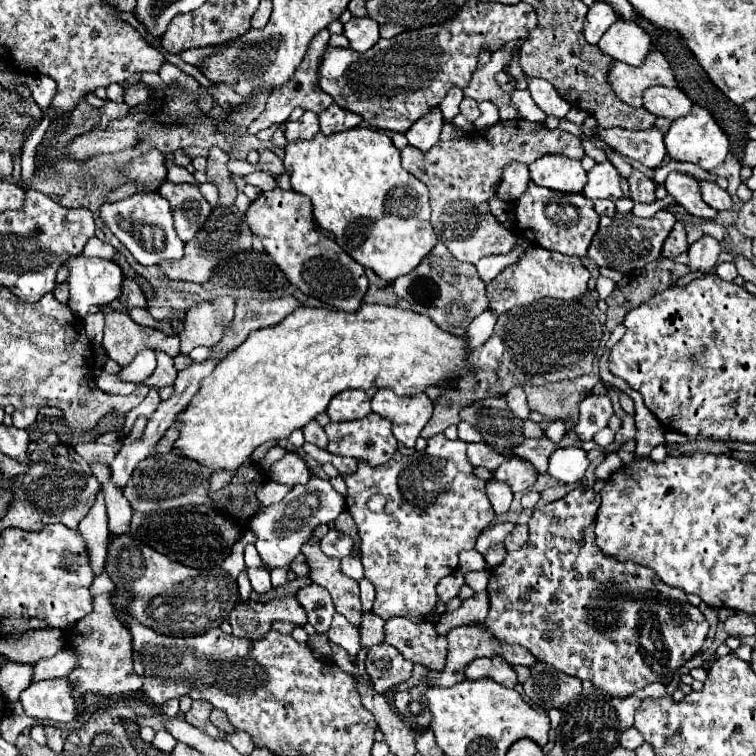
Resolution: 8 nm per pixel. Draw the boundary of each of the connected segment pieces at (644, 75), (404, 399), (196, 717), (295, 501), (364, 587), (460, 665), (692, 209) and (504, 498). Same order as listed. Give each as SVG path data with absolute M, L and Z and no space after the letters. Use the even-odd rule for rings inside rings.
M651 50L641 66L613 62L607 74L615 96L635 108L643 106L643 90L651 86L677 86L669 62L657 50Z
M381 388L371 400L371 410L391 422L391 432L403 446L413 448L433 416L433 402L427 394L397 396L389 388Z
M195 700L195 702L193 702L193 708L185 714L185 720L187 720L189 724L201 728L203 732L207 732L207 734L213 736L213 738L225 738L227 734L211 724L211 720L209 720L211 710L213 710L213 706L211 706L209 702L205 702L205 700Z
M311 476L307 484L293 486L291 492L279 504L261 508L249 522L249 528L257 534L255 546L261 554L261 560L269 570L289 568L293 558L301 552L303 542L311 536L311 530L321 524L333 522L343 510L345 510L345 498L339 492L335 492L329 480Z
M361 578L359 580L359 588L360 588L360 601L362 604L363 612L371 612L373 606L373 598L375 598L375 590L373 590L373 586L365 580L365 578Z
M473 624L473 626L459 626L459 628L453 628L449 634L447 634L447 642L449 642L449 660L445 664L445 670L443 672L431 672L431 686L445 686L445 688L451 688L459 682L465 680L465 666L469 662L473 662L475 658L481 658L481 656L501 656L505 658L509 664L523 664L523 666L533 666L537 658L533 658L527 650L523 650L523 646L511 646L507 642L501 642L497 640L489 630L487 626L481 626L481 624Z
M671 172L665 180L667 192L675 198L679 206L683 206L691 216L705 218L705 220L715 220L717 210L707 206L699 194L699 182L695 178L683 176L679 172Z
M487 482L487 496L491 500L491 508L495 514L505 514L511 506L513 500L513 492L505 482Z

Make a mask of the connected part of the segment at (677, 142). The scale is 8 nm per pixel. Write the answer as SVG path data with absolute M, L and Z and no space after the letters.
M693 104L691 112L687 116L683 116L683 118L679 118L671 124L663 142L665 142L665 148L667 148L667 156L671 160L693 162L693 164L699 164L707 172L711 172L715 166L719 166L729 152L729 140L727 140L725 132L717 126L713 116L697 104Z

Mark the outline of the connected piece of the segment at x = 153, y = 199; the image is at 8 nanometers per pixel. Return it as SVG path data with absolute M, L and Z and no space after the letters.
M139 192L121 202L105 202L101 206L101 220L143 266L157 264L159 260L183 258L183 242L177 238L177 232L173 228L173 214L169 202L159 192L155 194Z

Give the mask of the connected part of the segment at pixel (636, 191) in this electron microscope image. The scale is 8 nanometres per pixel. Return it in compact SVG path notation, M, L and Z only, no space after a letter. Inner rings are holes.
M633 170L631 176L627 178L627 182L629 182L629 198L633 202L645 202L645 204L655 202L657 184L653 180L649 180L643 172Z

